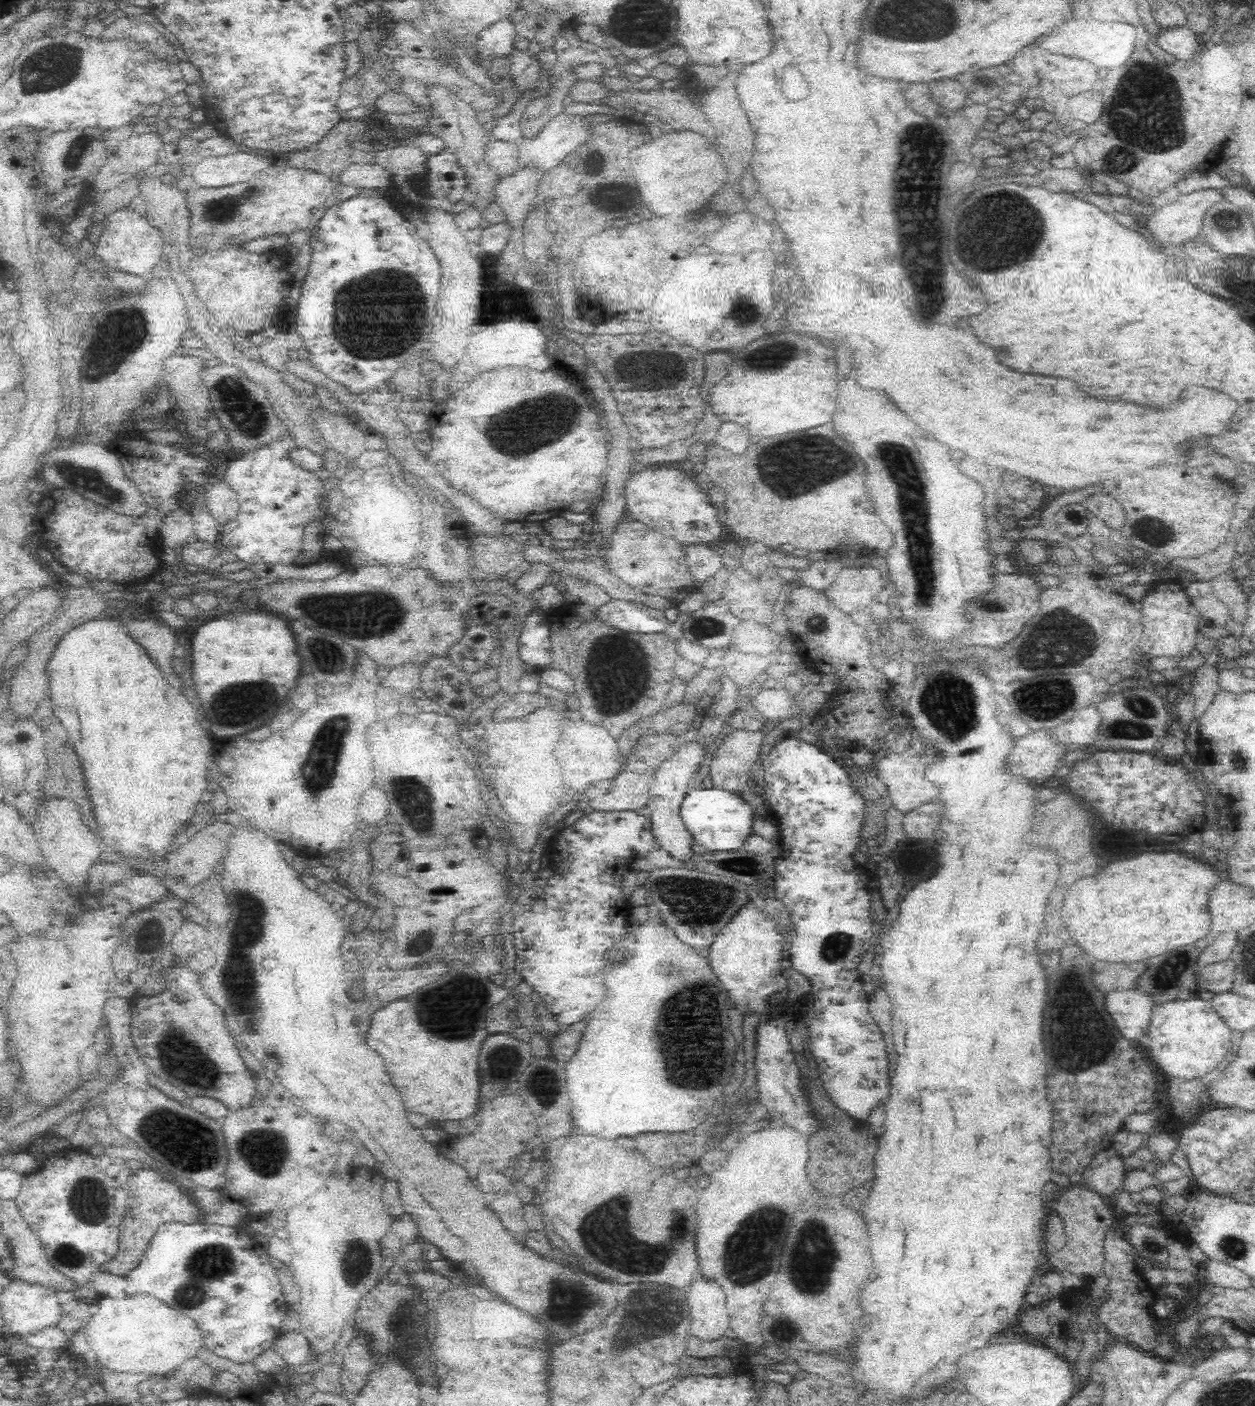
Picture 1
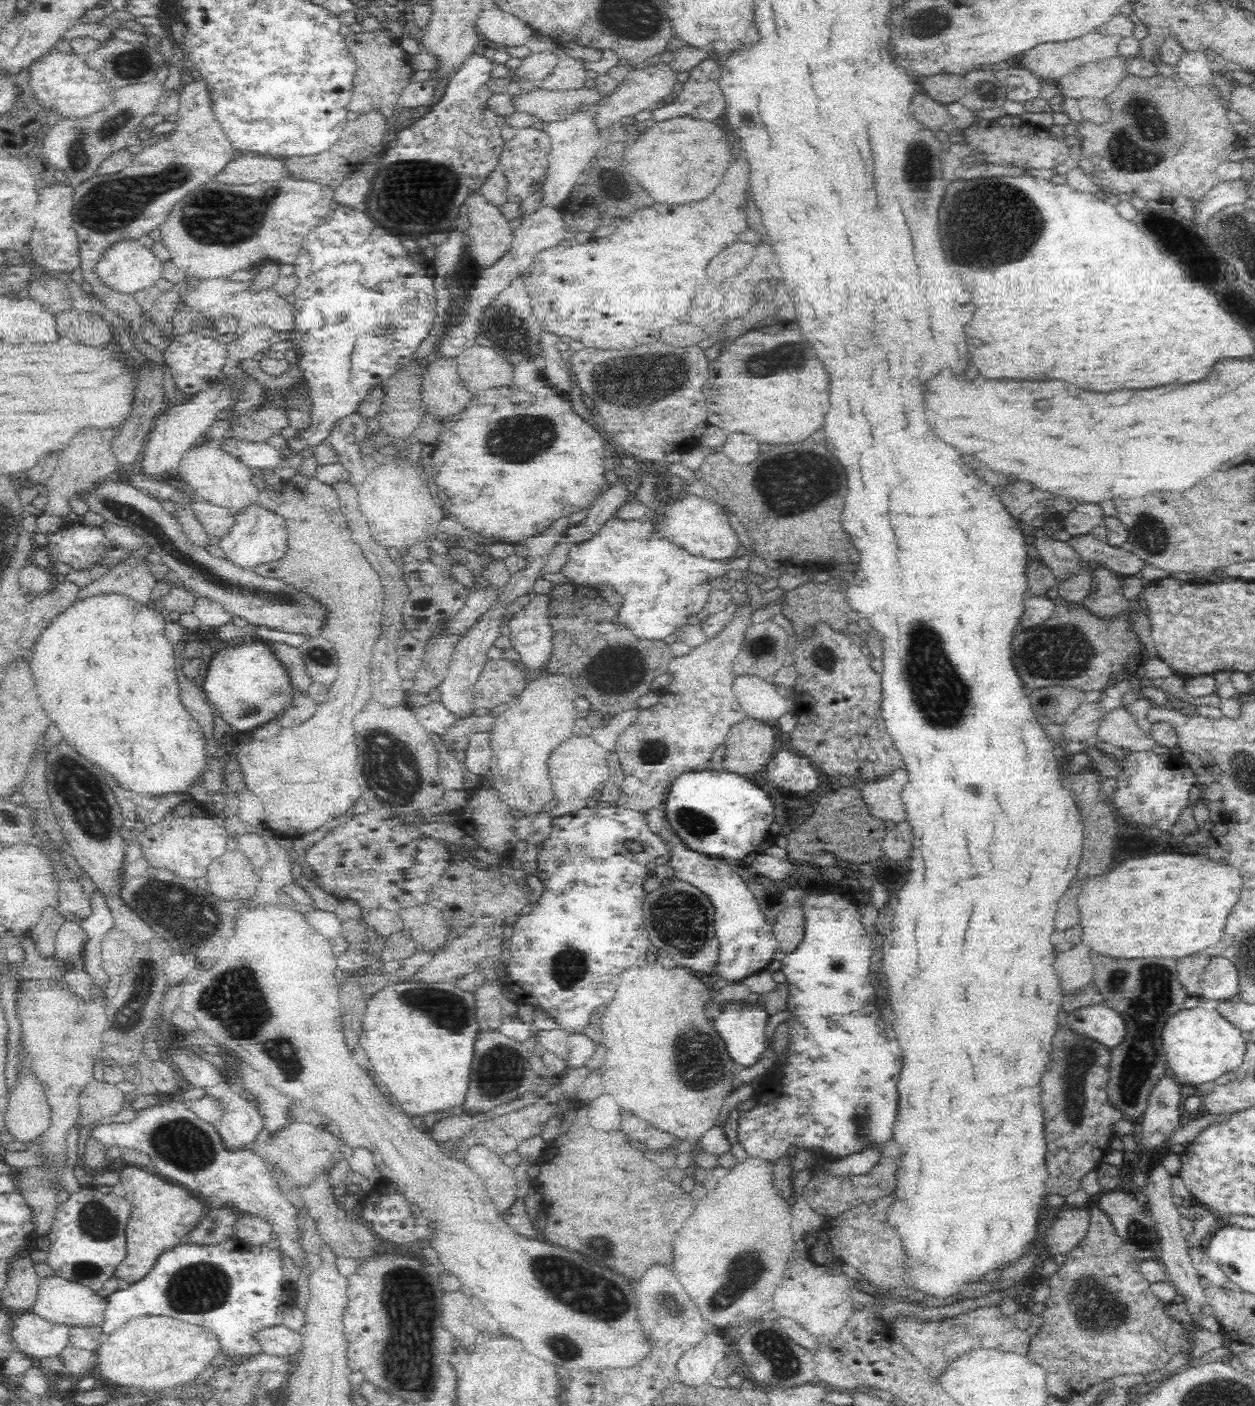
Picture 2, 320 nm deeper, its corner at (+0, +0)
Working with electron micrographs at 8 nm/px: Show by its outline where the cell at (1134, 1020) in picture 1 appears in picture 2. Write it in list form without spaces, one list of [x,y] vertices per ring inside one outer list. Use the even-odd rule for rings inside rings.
[[[1108,1004],[1072,1010],[1072,1014],[1068,1016],[1068,1026],[1074,1031],[1098,1039],[1110,1049],[1118,1046],[1128,1032],[1124,1017]]]

